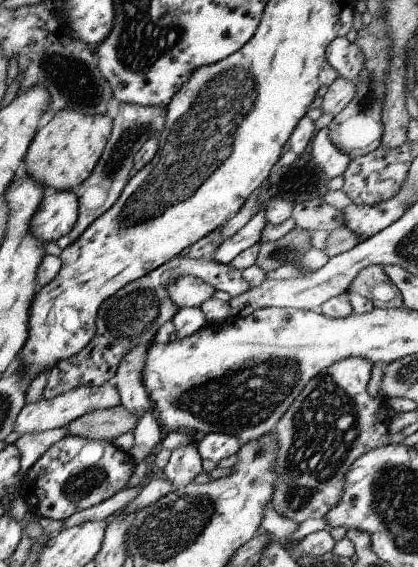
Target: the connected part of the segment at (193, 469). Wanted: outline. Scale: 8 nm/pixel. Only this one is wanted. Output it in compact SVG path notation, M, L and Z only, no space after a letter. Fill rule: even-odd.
M189 441L175 450L165 467L158 472L165 481L168 481L175 490L193 483L195 476L202 472L200 455L196 450L196 443Z

